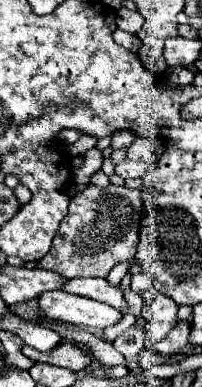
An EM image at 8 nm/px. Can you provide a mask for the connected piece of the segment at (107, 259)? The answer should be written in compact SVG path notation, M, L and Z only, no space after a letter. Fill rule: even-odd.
M89 184L83 192L75 194L69 204L69 214L61 220L53 246L37 264L43 270L61 274L63 278L99 276L107 278L115 264L133 260L139 242L139 224L145 208L143 192L129 190L127 186L97 188Z

